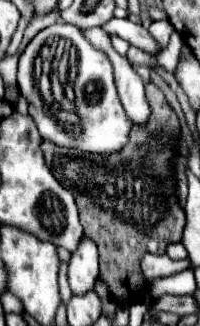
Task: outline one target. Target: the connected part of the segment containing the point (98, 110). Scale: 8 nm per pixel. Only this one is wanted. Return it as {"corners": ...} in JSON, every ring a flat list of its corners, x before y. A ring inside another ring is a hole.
{"corners":[[53,25,43,29,41,33,37,33,33,37,33,41,27,45,27,49,23,51,23,55,19,57,19,73,17,73,17,83,19,83,19,91,21,95,27,99,29,103,29,115,33,117,33,121,37,123,37,129,41,133,41,139,51,141,59,147,69,147,69,149,79,149,85,153,119,153,127,141,129,141,129,133,131,127,135,125,127,115,125,109,119,101,117,95,117,87,113,81,113,67,109,57,95,49,85,37,83,33,73,27,73,25],[51,37,59,37,71,39,71,43,77,47,79,53,79,73,77,73,77,115,79,115,79,133,67,133,51,115,45,115,45,109,41,107,41,95,37,95,37,85,33,83,33,59,37,57,37,51,45,45,45,39]]}

